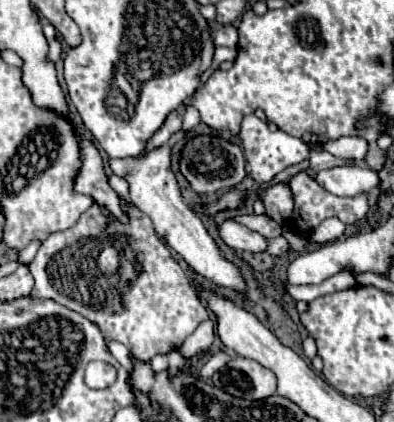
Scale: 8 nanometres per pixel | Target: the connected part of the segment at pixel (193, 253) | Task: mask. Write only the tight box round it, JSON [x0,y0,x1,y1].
[109,106,245,290]

